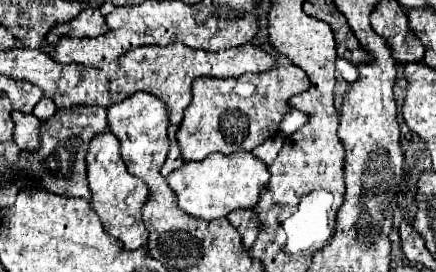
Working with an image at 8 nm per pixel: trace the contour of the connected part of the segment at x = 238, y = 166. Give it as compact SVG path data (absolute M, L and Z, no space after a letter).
M251 152L241 154L211 154L199 162L185 162L181 168L167 176L169 186L179 198L179 206L191 216L213 220L227 216L235 208L253 208L259 202L259 194L269 180L267 166Z

